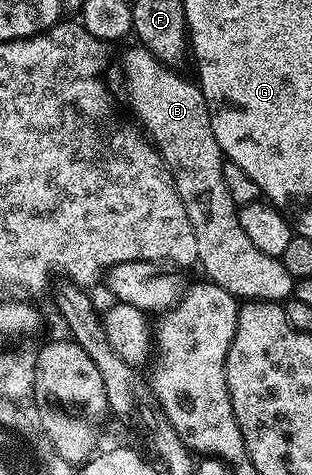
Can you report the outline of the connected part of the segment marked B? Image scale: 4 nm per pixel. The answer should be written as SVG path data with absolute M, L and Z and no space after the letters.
M133 46L133 49L125 56L125 88L129 91L129 104L134 112L132 115L161 151L161 157L165 159L166 164L169 165L169 171L173 173L179 198L195 230L195 243L199 245L197 264L205 271L204 279L208 283L223 286L223 290L227 290L233 296L245 300L284 302L293 296L295 277L287 270L287 266L283 266L280 258L263 254L263 250L258 250L247 239L243 226L239 226L238 206L231 200L231 194L223 180L223 166L226 159L221 155L219 142L215 142L215 130L211 130L211 114L201 93L200 83L192 79L189 81L187 77L181 75L185 74L159 62L146 48Z

